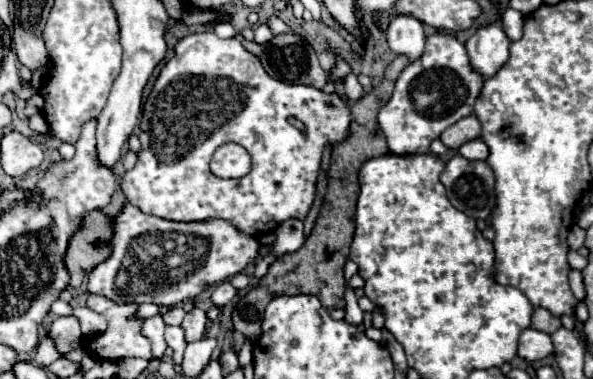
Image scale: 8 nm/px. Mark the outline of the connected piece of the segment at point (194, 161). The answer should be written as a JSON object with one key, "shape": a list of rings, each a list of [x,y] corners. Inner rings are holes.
{"shape":[[[210,30],[190,34],[176,44],[174,58],[170,58],[162,68],[152,94],[144,104],[140,126],[142,150],[136,162],[134,188],[122,188],[122,192],[132,206],[164,220],[202,222],[222,218],[248,236],[272,234],[288,218],[306,218],[314,202],[322,148],[330,142],[342,142],[348,136],[348,124],[348,104],[336,94],[274,80],[266,74],[260,60],[250,56],[236,38],[222,40]],[[290,116],[306,124],[306,130],[296,130],[288,122]],[[226,142],[246,146],[252,156],[252,170],[244,178],[224,180],[210,172],[208,164],[214,150]]]}

